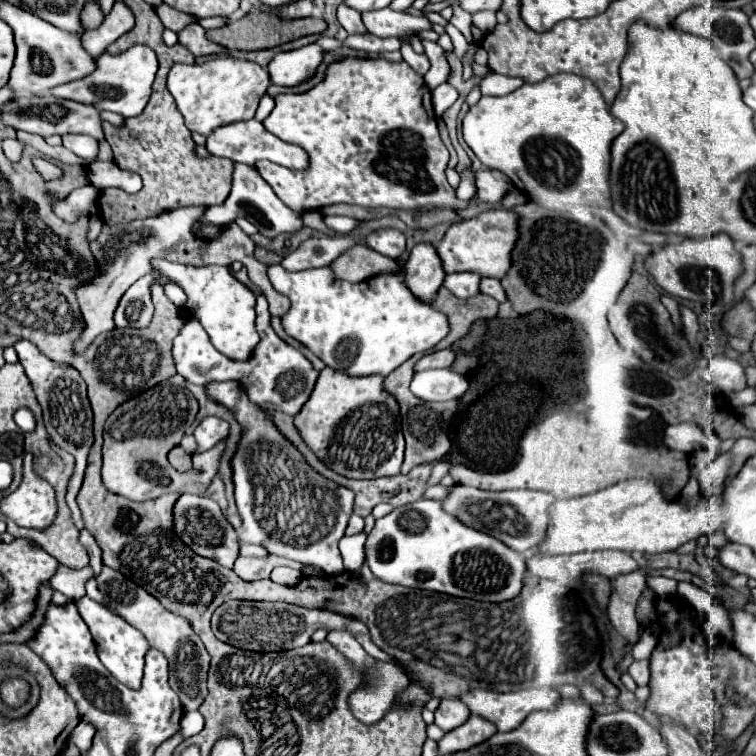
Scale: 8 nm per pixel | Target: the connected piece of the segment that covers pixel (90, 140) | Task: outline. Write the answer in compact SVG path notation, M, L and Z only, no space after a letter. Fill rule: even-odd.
M63 135L63 145L85 161L95 159L99 153L99 143L91 135Z

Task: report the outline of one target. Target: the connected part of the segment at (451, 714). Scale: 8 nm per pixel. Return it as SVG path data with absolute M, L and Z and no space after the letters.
M445 697L435 711L435 725L439 725L445 733L463 725L467 719L469 719L469 713L465 705L461 705L461 701L457 701L455 697L453 699Z

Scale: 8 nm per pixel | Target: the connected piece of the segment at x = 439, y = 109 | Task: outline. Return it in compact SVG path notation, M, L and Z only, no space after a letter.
M449 83L437 85L431 93L433 93L433 107L435 107L435 113L437 113L439 117L441 117L441 115L455 103L455 99L459 97L457 91L455 91Z

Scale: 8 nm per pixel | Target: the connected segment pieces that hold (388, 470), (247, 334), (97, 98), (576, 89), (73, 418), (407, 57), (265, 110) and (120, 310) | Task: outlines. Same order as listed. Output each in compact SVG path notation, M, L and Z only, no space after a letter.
M325 367L309 401L295 417L295 425L307 445L339 475L349 479L369 479L389 477L401 471L405 441L401 433L399 403L385 391L383 381L383 375L351 377Z
M153 261L153 267L161 271L161 281L177 281L187 295L187 311L199 319L203 329L209 333L211 343L229 359L245 361L253 355L259 341L255 329L255 293L237 281L227 267L209 265L209 267L191 267L177 265L169 261Z
M137 45L119 55L103 53L101 57L97 57L97 69L89 77L53 87L51 95L81 101L87 105L97 105L97 109L113 111L123 117L137 117L145 109L151 97L151 85L153 85L155 73L157 73L155 51L145 45Z
M553 75L537 85L521 85L517 91L503 97L483 97L467 111L463 119L463 139L477 155L477 159L489 167L505 173L513 185L525 193L531 201L551 207L555 203L581 203L591 207L611 209L611 197L601 195L609 189L609 163L611 161L569 161L565 149L573 149L573 141L609 141L623 131L623 123L609 113L599 89L577 75Z
M19 339L13 347L19 355L21 365L25 367L27 377L33 383L39 405L43 407L43 421L51 441L75 457L87 457L93 445L93 411L91 411L89 399L83 393L85 381L81 379L77 369L65 363L51 361L27 339Z
M403 43L403 60L407 62L413 70L424 76L430 69L430 61L425 54L414 52L410 44Z
M265 93L265 95L261 97L261 103L259 103L259 109L257 109L255 119L257 119L257 121L263 121L263 119L271 113L271 109L273 109L273 97Z
M147 273L127 289L127 293L121 297L119 307L115 311L117 327L143 329L151 323L155 311L151 301L151 285L153 285L153 275Z

